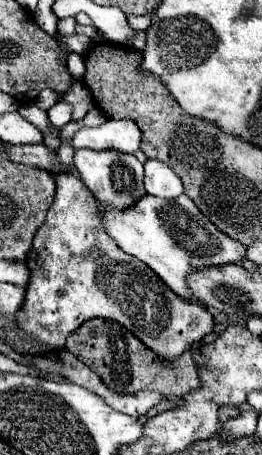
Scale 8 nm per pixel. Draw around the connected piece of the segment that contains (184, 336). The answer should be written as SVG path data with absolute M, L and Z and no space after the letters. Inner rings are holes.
M74 174L56 176L56 198L50 206L44 224L34 236L34 246L26 256L30 268L30 282L26 286L26 300L18 312L18 332L28 332L32 338L50 344L54 348L64 348L66 336L74 332L80 324L92 318L108 318L124 328L128 328L146 348L150 348L156 358L164 364L178 360L192 344L202 342L204 336L214 332L212 314L200 304L188 304L176 294L140 260L128 256L120 246L108 236L102 214L96 208L96 198L84 182Z

